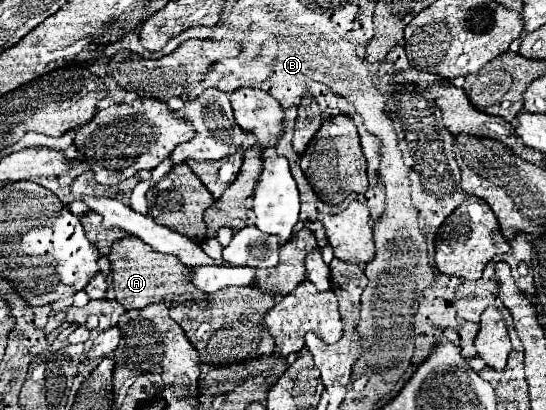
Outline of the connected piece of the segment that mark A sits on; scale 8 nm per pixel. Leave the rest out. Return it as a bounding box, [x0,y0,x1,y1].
[107,235,207,309]

